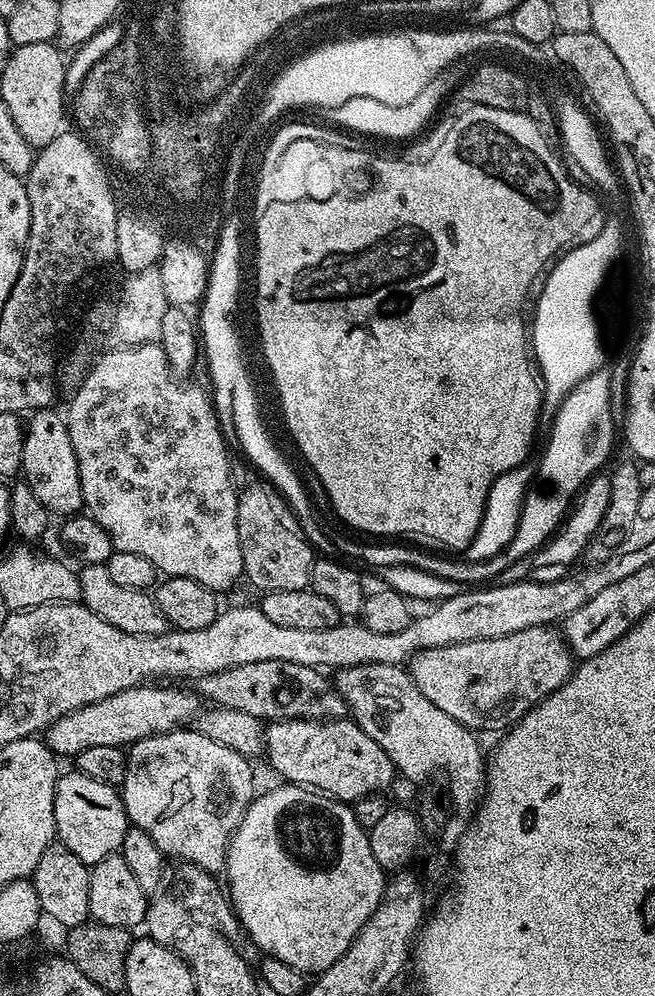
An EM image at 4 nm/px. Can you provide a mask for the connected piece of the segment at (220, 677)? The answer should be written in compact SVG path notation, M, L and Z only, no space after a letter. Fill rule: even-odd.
M246 662L246 666L201 676L194 688L205 701L230 710L246 710L261 722L335 720L345 715L346 707L335 683L324 676L327 675L321 669L298 666L298 662Z

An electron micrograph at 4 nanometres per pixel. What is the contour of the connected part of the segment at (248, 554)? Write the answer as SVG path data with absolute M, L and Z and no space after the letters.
M255 482L239 489L238 542L242 546L244 576L261 593L302 590L309 587L314 548L304 536L290 505L268 482Z

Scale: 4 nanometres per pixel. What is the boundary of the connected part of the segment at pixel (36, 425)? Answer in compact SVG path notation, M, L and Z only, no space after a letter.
M41 408L27 417L20 467L23 483L34 490L38 502L46 506L48 513L56 515L57 512L60 518L67 518L84 508L78 458L74 446L70 446L67 419L61 413L59 416L52 408Z

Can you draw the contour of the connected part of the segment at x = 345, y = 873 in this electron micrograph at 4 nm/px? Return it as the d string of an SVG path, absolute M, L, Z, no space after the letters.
M280 782L277 788L272 788L269 792L262 793L261 796L259 793L249 804L242 822L236 828L228 844L228 857L224 859L223 871L228 872L226 892L230 897L232 910L236 913L236 919L240 922L243 935L249 936L261 948L264 956L272 956L275 960L281 960L284 964L289 964L291 968L296 968L297 971L305 974L325 972L331 964L338 962L338 958L342 958L342 954L346 954L358 930L362 930L370 914L374 914L386 883L385 869L380 867L378 858L374 858L374 850L370 850L367 831L358 822L355 807L351 803L336 800L333 796L326 796L314 788L307 788L305 784L287 782Z

